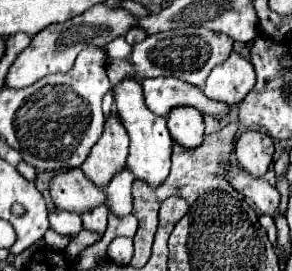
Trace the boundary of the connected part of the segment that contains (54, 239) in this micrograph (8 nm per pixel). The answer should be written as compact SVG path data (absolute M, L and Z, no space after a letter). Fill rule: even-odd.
M52 228L44 234L44 240L46 240L48 248L52 248L52 250L56 250L56 252L62 252L62 250L68 246L68 242L70 242L66 236L62 236L62 234L54 232Z

